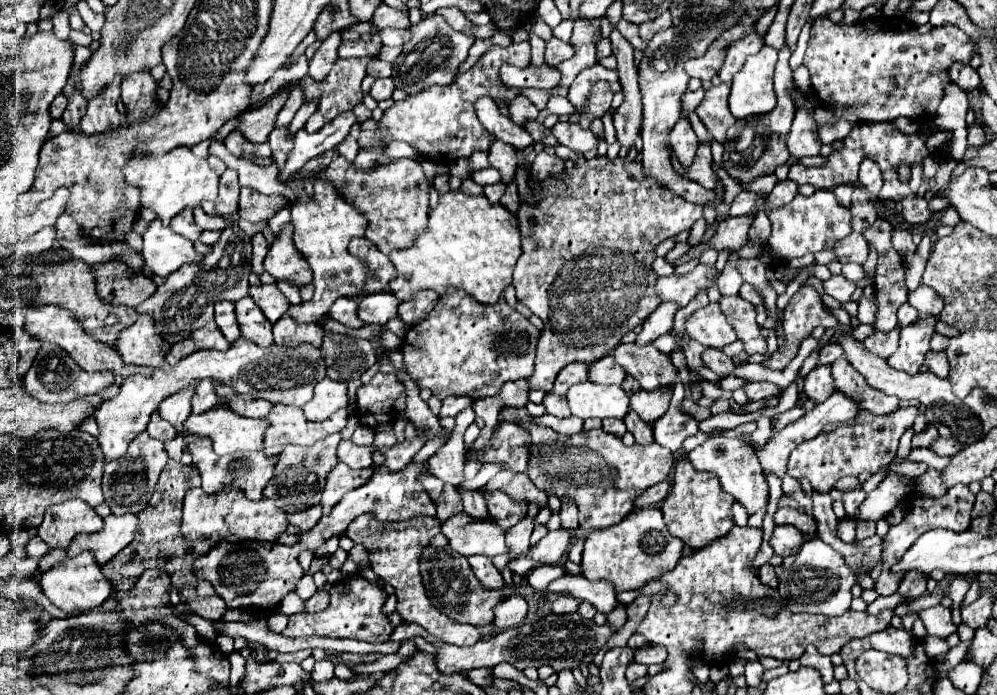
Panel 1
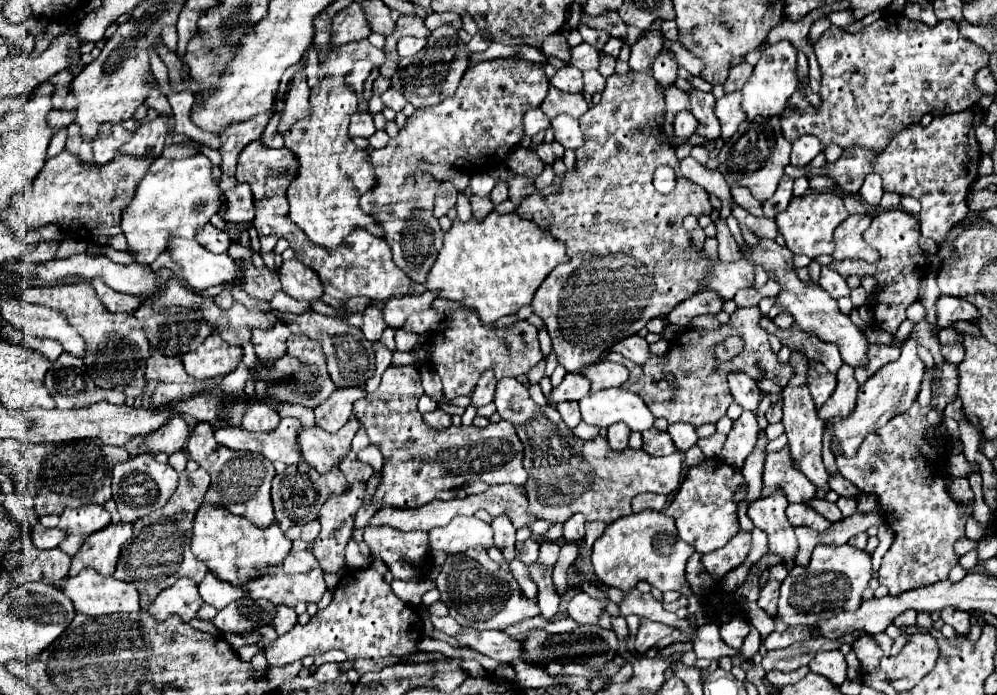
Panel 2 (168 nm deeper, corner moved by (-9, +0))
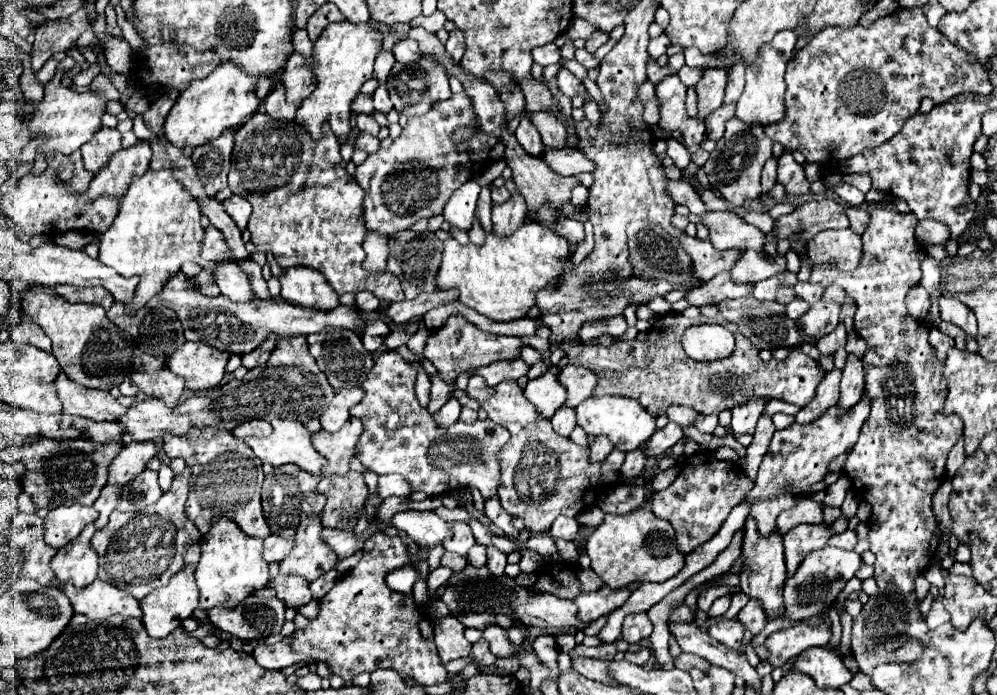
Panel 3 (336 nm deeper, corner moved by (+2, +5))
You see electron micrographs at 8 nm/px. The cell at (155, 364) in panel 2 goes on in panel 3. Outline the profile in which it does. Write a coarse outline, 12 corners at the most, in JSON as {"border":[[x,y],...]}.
{"border":[[168,367],[156,373],[136,373],[142,393],[178,405],[184,379]]}

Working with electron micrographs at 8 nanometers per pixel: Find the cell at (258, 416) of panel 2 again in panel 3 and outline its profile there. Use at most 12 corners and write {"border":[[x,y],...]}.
{"border":[[252,419],[238,425],[232,435],[270,435],[272,425],[264,419]]}

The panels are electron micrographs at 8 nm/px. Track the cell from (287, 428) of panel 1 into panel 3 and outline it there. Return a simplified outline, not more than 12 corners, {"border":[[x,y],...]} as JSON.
{"border":[[354,417],[336,433],[312,433],[324,475],[348,471],[362,433]]}

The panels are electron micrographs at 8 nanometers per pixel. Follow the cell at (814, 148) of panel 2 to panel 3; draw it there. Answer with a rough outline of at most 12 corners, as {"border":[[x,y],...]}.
{"border":[[792,153],[778,159],[778,181],[788,195],[808,193],[804,167]]}

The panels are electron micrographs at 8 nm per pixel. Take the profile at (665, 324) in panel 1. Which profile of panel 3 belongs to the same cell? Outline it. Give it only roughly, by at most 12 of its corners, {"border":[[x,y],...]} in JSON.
{"border":[[728,273],[688,291],[690,305],[720,303],[752,293],[752,285],[736,285]]}

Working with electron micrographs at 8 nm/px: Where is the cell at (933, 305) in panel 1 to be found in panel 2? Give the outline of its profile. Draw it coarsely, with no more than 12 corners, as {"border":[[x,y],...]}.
{"border":[[939,296],[941,328],[973,322],[981,316],[973,304],[955,296]]}

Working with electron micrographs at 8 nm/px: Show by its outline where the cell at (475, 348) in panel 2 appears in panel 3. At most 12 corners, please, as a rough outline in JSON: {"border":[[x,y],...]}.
{"border":[[462,315],[430,333],[424,357],[454,385],[460,373],[518,359],[518,337]]}

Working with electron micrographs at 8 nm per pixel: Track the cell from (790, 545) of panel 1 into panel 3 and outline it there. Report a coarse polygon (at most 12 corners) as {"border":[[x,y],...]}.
{"border":[[798,525],[784,535],[788,575],[814,549],[826,547],[832,527]]}

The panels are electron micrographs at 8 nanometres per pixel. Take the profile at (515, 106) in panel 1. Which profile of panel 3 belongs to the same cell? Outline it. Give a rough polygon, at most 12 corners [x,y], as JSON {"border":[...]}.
{"border":[[520,119],[516,139],[526,153],[540,157],[544,143],[540,133],[528,121]]}

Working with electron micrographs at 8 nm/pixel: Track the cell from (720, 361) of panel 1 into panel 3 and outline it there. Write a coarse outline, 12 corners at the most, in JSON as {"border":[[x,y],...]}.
{"border":[[754,397],[732,409],[732,431],[754,433],[766,401]]}

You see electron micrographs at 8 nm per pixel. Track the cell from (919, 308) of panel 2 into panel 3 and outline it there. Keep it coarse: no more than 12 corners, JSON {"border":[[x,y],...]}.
{"border":[[920,285],[906,297],[908,317],[922,321],[930,309],[930,297]]}

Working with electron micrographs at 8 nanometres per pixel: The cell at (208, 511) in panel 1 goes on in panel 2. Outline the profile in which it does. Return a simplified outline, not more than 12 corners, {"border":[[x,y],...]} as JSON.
{"border":[[203,504],[191,550],[239,588],[291,550],[277,522],[259,530]]}

